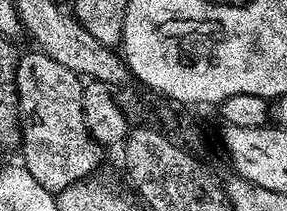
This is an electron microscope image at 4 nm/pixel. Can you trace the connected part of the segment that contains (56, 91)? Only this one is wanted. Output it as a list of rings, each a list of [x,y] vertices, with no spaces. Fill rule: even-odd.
[[[32,49],[29,55],[21,54],[16,60],[16,96],[20,102],[20,138],[22,140],[22,152],[24,151],[22,165],[28,170],[30,177],[34,177],[34,181],[38,181],[38,185],[42,185],[47,191],[53,193],[74,185],[79,179],[89,178],[95,172],[92,170],[100,163],[102,147],[88,134],[88,126],[84,123],[84,83],[81,76],[75,75],[70,69],[66,69],[66,65],[58,65],[58,61],[54,61],[54,57],[46,57],[43,51]]]

